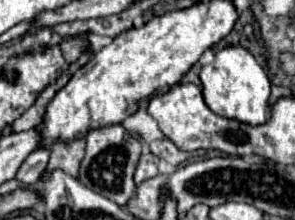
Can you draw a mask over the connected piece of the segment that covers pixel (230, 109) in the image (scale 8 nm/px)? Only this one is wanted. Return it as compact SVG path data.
M228 47L228 49L218 51L214 61L202 67L200 79L202 79L204 101L216 115L236 119L248 125L262 125L268 121L270 81L262 65L244 47Z

